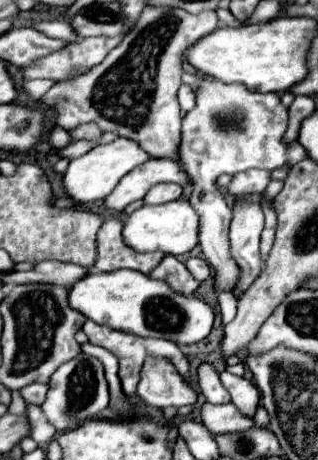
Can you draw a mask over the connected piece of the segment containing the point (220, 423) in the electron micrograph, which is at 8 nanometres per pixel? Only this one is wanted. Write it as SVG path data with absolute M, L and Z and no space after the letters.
M203 403L201 421L213 433L233 433L233 431L247 431L255 427L253 419L241 415L233 403L223 403L223 405Z

